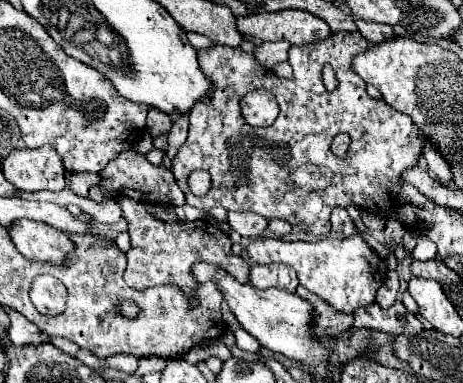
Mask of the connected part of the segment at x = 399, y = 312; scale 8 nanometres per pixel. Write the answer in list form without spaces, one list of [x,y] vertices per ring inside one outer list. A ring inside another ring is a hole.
[[[400,301],[394,303],[390,309],[380,309],[378,303],[372,303],[368,307],[358,307],[354,311],[354,323],[350,330],[355,333],[360,327],[384,331],[390,335],[398,333],[416,335],[418,331],[422,331],[422,323],[416,319],[416,315],[408,313]]]

